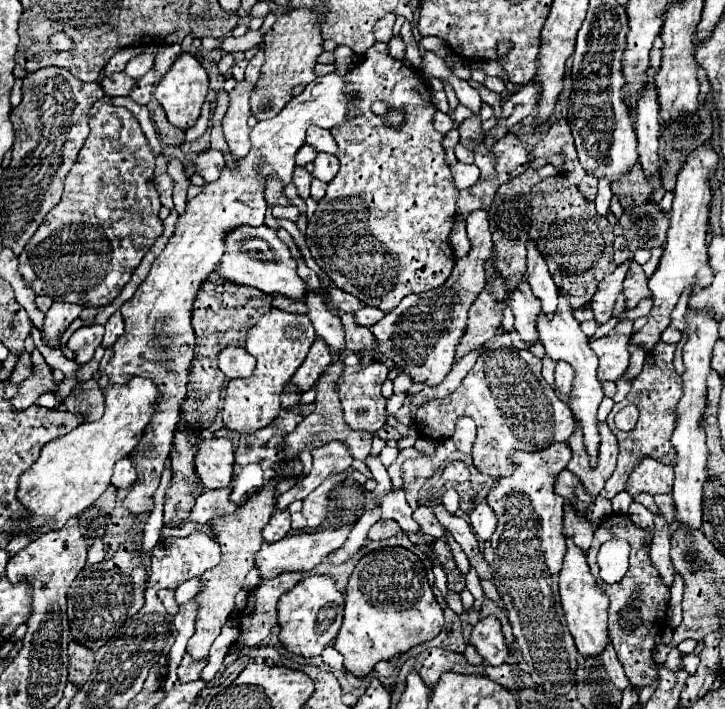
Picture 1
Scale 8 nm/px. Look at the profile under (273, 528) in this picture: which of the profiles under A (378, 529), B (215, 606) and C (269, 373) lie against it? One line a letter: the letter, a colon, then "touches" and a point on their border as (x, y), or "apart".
A: apart
B: touches (266, 524)
C: apart

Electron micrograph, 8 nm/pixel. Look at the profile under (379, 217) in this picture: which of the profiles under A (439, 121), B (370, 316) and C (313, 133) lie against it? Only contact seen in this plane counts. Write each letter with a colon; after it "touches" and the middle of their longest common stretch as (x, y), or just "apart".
A: touches (433, 125)
B: touches (376, 307)
C: touches (335, 140)

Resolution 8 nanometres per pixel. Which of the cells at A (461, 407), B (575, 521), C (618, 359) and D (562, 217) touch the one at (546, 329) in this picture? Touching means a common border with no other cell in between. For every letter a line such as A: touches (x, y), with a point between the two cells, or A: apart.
A: touches (571, 412)
B: apart
C: touches (597, 362)
D: touches (566, 291)

